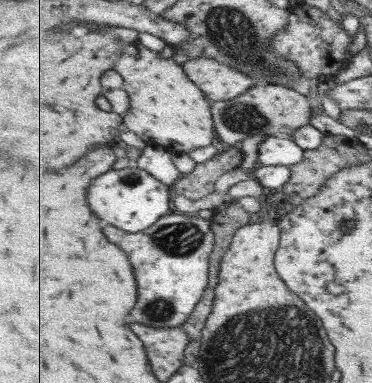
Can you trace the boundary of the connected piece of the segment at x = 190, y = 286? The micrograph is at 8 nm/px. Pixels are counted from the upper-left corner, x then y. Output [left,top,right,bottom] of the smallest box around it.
[105,213,216,329]

